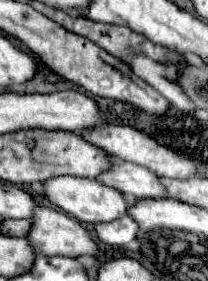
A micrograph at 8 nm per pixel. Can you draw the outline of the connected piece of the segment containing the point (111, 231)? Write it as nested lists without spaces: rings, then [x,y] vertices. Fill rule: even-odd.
[[[123,215],[123,217],[109,221],[109,223],[95,225],[97,239],[107,245],[125,245],[135,239],[135,231],[137,231],[135,221],[129,215]]]

